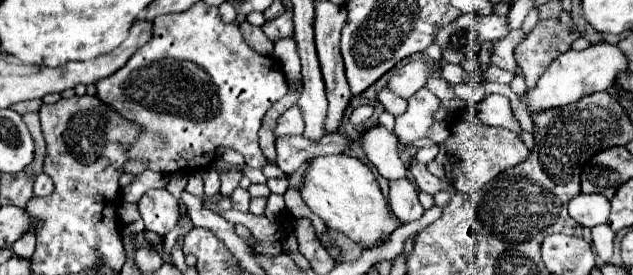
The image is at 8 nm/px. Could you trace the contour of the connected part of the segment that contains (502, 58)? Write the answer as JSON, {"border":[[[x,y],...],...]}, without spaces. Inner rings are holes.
{"border":[[[512,31],[508,33],[508,37],[500,39],[500,41],[494,41],[494,53],[492,53],[492,65],[500,67],[500,69],[506,69],[506,71],[512,71],[514,75],[520,73],[520,67],[514,59],[514,47],[520,43],[520,37],[522,37],[522,31]]]}

